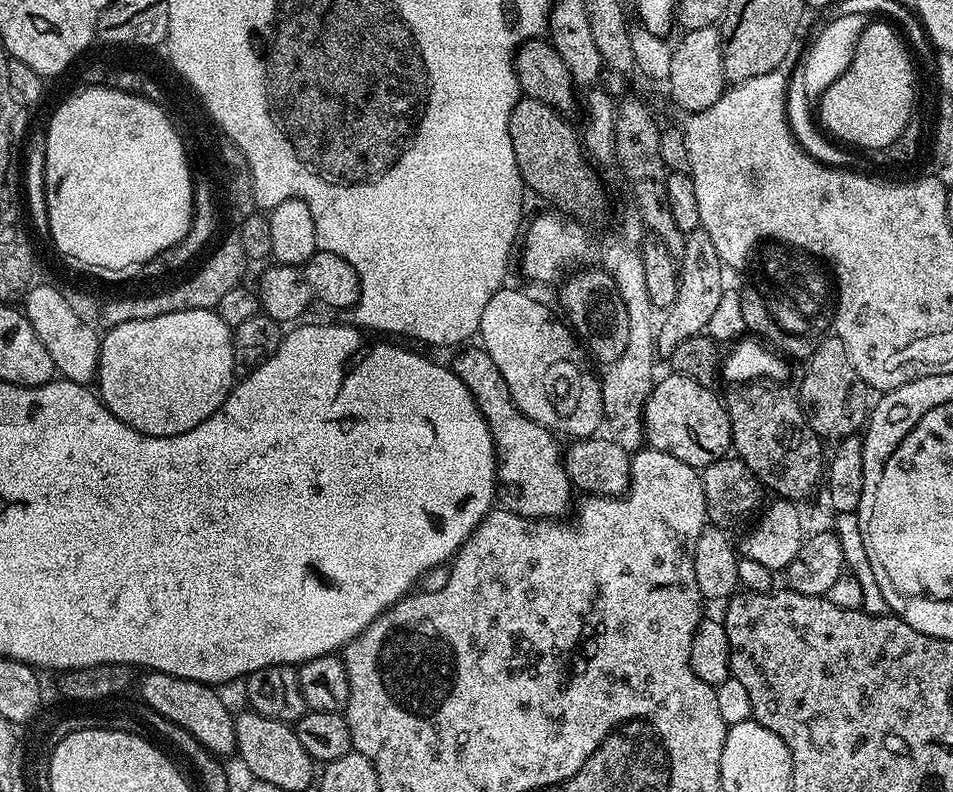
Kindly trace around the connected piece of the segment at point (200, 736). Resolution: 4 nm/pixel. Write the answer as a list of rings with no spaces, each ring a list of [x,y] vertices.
[[[149,671],[145,676],[148,677],[140,684],[140,696],[157,717],[185,728],[202,747],[217,757],[225,758],[236,752],[236,722],[233,713],[228,713],[227,706],[220,701],[215,687],[193,680],[178,680],[165,672]]]

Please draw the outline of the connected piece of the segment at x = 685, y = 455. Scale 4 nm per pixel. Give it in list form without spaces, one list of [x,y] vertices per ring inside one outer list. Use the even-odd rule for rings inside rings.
[[[668,374],[668,377],[655,381],[650,398],[644,407],[644,439],[647,447],[662,450],[662,454],[674,454],[678,462],[686,462],[692,468],[701,470],[715,460],[721,460],[729,455],[732,448],[732,431],[730,418],[723,399],[716,397],[711,388],[702,386],[685,376]]]

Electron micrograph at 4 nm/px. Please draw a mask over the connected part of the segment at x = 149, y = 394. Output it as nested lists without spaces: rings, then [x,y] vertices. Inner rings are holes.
[[[211,308],[182,310],[181,312],[162,314],[158,318],[122,322],[121,324],[111,325],[107,331],[108,333],[106,331],[103,333],[100,341],[100,367],[98,369],[98,385],[100,384],[100,388],[98,387],[98,395],[104,401],[104,405],[112,411],[114,418],[126,422],[126,426],[138,430],[142,436],[180,436],[184,432],[194,430],[194,426],[206,422],[206,418],[210,418],[214,414],[214,410],[218,410],[218,406],[222,406],[222,402],[232,390],[234,383],[232,328],[226,322],[222,322],[220,315]]]

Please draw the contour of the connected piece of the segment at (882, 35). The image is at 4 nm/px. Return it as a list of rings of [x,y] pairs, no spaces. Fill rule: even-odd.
[[[887,22],[868,23],[866,30],[862,30],[862,38],[858,38],[854,58],[842,78],[838,78],[830,90],[819,96],[819,123],[837,141],[853,140],[862,150],[868,150],[873,145],[888,148],[889,139],[903,128],[914,83],[913,73],[906,66],[904,48],[900,48],[894,32],[895,29]]]

